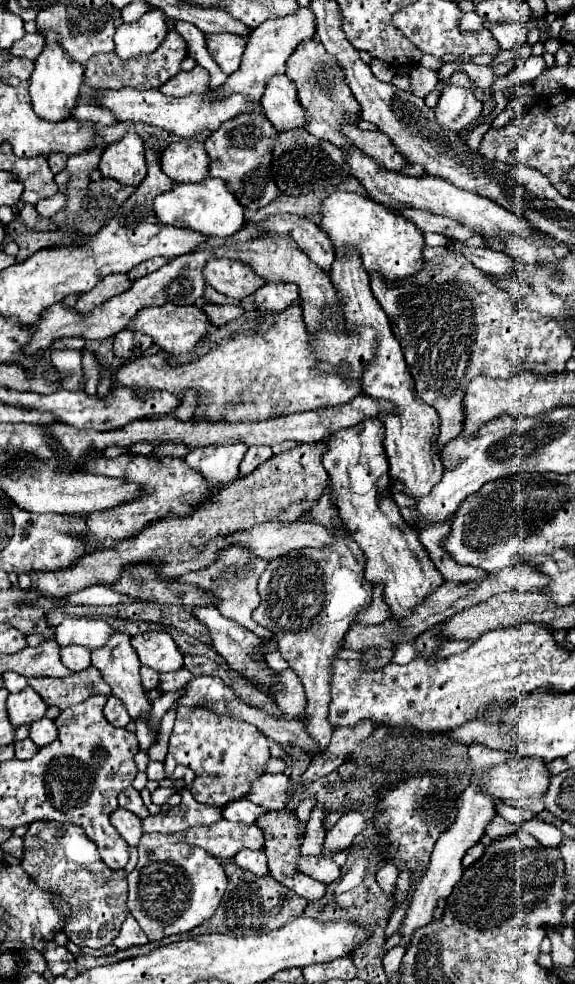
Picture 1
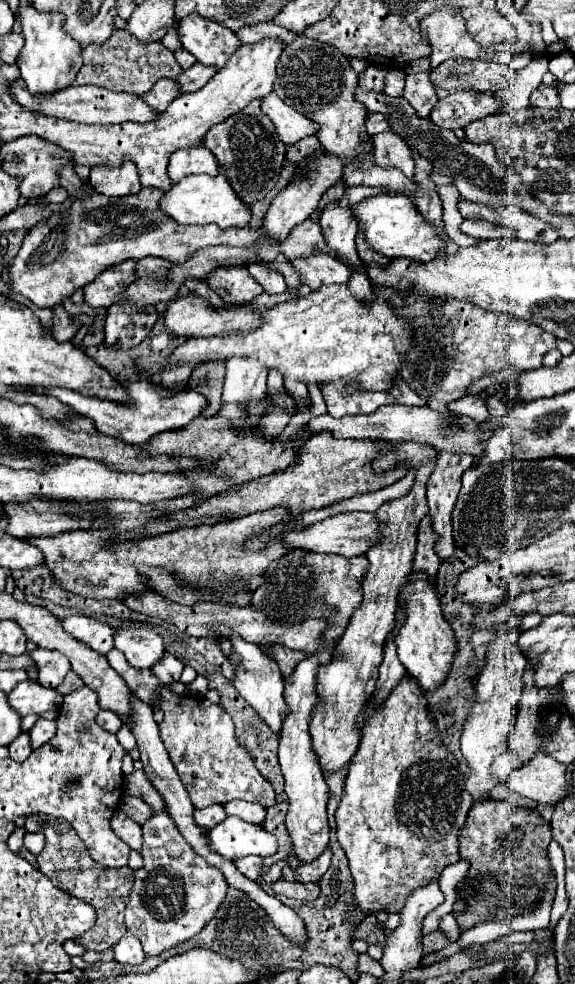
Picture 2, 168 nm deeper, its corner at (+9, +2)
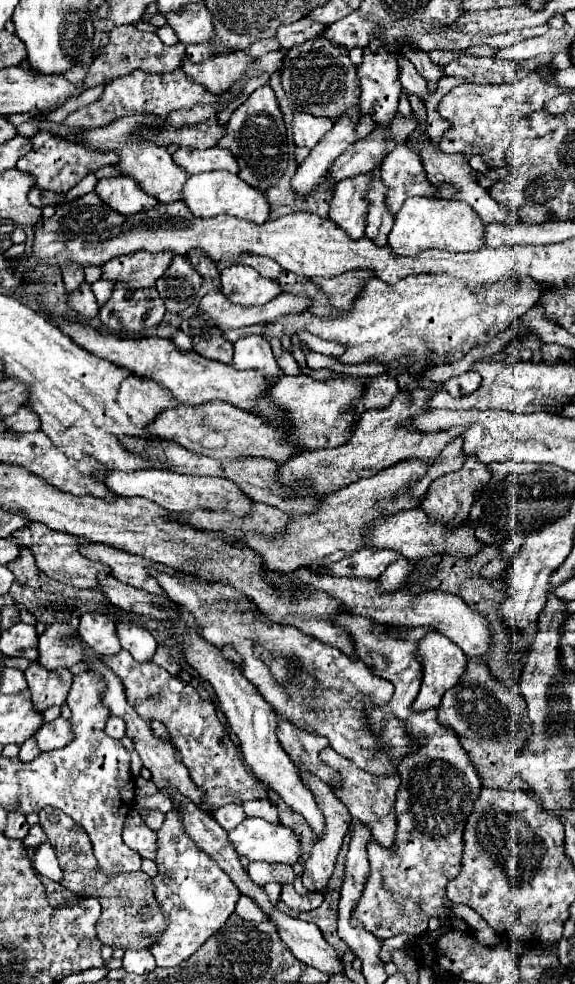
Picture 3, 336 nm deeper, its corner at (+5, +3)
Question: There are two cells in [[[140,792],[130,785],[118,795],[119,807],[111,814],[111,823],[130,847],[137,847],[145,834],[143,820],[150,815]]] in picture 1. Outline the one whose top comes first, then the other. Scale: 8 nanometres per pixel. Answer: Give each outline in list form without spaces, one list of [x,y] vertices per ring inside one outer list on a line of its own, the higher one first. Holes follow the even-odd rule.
[[[130,785],[130,787],[123,790],[118,795],[119,808],[129,810],[132,814],[135,814],[142,821],[150,815],[148,808],[144,806],[142,798],[140,798],[140,792]]]
[[[118,807],[111,814],[111,823],[130,847],[137,847],[140,843],[140,837],[145,834],[143,821],[129,810],[124,810],[124,808]]]

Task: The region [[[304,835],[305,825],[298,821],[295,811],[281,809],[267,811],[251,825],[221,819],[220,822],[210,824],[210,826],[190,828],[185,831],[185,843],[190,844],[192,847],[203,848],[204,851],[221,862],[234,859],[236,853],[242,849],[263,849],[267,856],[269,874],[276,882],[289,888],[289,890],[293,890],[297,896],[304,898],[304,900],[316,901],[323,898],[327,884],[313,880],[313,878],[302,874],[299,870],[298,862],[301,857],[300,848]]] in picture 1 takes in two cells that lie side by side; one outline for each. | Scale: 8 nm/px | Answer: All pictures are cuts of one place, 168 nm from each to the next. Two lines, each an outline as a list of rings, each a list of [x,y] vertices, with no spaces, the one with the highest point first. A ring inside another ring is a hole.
[[[281,809],[276,811],[267,811],[255,822],[258,828],[261,828],[265,836],[263,852],[267,856],[267,865],[269,874],[276,882],[284,885],[284,887],[293,890],[297,896],[307,901],[316,901],[323,898],[326,893],[327,884],[313,880],[310,876],[302,874],[298,867],[300,860],[300,848],[302,839],[305,835],[305,825],[296,818],[295,811],[290,809]]]
[[[221,819],[210,826],[198,826],[185,831],[185,843],[203,848],[223,862],[234,859],[242,849],[264,849],[265,836],[254,823],[245,825],[237,821]]]

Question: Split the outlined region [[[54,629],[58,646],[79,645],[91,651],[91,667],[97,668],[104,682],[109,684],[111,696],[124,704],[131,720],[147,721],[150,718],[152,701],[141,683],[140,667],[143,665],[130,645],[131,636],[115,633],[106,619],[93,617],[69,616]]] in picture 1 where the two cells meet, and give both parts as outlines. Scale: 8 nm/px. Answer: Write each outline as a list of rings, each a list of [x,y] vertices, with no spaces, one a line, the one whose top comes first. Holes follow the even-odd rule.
[[[67,617],[59,626],[55,626],[55,641],[58,646],[79,645],[87,648],[87,650],[94,651],[97,648],[103,648],[107,644],[109,637],[112,637],[115,631],[112,626],[108,624],[106,619],[93,617]]]
[[[113,633],[103,648],[91,651],[91,667],[97,668],[105,683],[109,684],[111,696],[124,704],[131,720],[147,721],[152,710],[152,701],[146,696],[140,676],[140,667],[143,665],[138,655],[130,645],[131,636],[123,633]]]

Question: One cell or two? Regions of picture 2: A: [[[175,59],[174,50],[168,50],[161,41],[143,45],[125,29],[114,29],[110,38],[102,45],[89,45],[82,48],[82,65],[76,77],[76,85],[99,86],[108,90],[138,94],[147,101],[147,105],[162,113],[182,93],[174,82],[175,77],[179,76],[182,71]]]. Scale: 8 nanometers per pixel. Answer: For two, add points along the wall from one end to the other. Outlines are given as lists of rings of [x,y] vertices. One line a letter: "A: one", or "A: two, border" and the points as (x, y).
A: two, border (173, 79), (161, 77), (141, 96)

